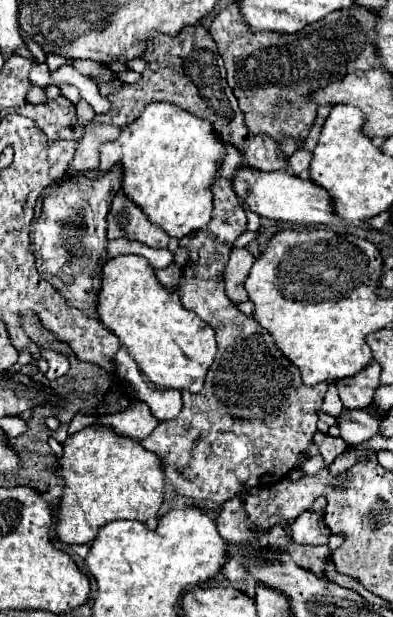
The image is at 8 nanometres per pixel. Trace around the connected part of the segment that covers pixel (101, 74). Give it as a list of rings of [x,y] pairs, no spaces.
[[[74,60],[74,68],[78,72],[82,72],[84,76],[94,78],[96,82],[114,82],[114,74],[106,66],[98,64],[98,62],[92,62],[92,60]]]

